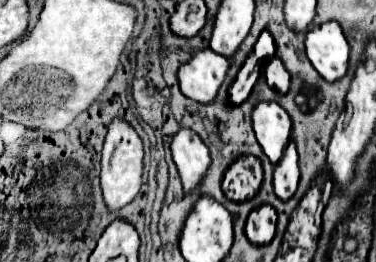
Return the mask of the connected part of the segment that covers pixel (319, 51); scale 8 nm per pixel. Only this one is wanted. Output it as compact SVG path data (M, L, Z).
M327 22L323 26L311 28L305 40L305 50L313 68L327 82L337 82L347 74L351 48L339 24Z

